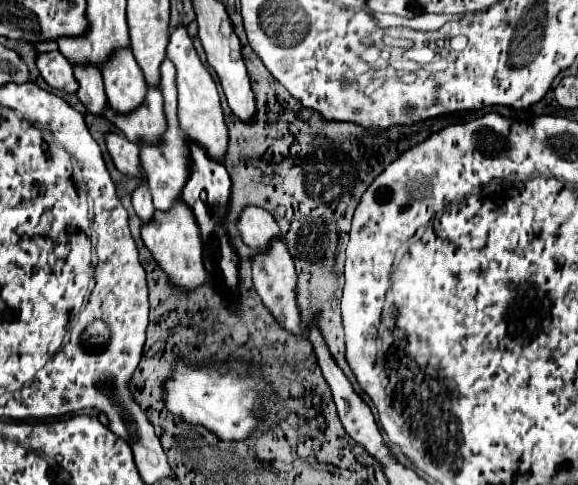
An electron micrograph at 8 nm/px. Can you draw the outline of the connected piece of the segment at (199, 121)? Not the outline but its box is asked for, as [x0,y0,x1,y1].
[166,26,228,162]

